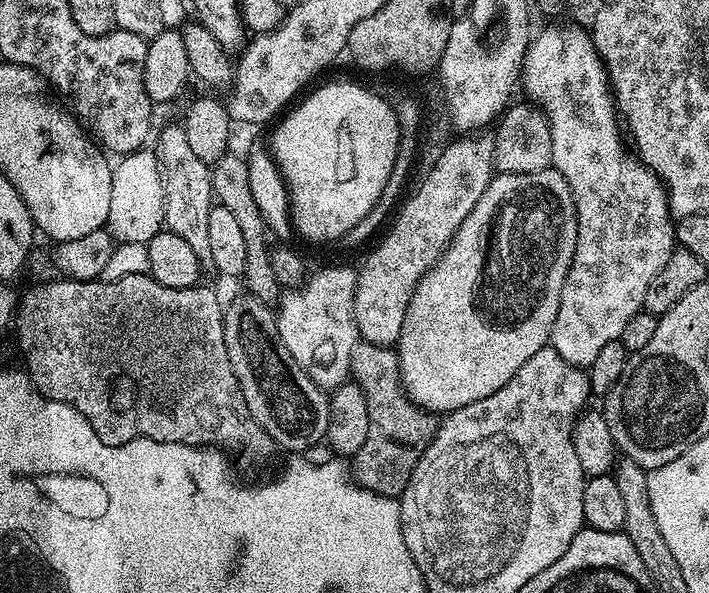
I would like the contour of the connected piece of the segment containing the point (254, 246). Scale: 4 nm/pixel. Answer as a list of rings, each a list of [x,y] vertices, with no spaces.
[[[232,150],[225,152],[220,161],[211,165],[212,190],[219,204],[226,206],[226,210],[234,214],[238,227],[242,229],[242,235],[246,238],[246,267],[242,280],[243,283],[248,283],[247,291],[262,301],[272,302],[281,295],[282,285],[274,274],[270,243],[268,244],[269,230],[264,224],[262,211],[258,210],[253,193],[250,191],[247,159],[243,155],[235,156],[234,152]]]

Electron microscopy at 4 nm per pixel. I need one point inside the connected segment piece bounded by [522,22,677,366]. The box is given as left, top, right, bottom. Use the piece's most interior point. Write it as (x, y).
(625, 230)

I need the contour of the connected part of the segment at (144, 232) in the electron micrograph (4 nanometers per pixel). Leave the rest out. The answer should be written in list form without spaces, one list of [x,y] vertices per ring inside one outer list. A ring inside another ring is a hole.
[[[143,148],[121,157],[113,167],[111,176],[110,214],[107,228],[119,243],[147,244],[164,226],[165,194],[161,172],[153,149]]]

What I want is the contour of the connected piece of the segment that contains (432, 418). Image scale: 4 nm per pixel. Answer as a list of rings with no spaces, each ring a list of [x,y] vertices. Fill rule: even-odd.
[[[363,339],[357,340],[353,352],[350,353],[350,376],[366,394],[370,410],[370,434],[366,434],[366,442],[362,442],[362,450],[358,450],[354,457],[356,463],[354,478],[363,488],[379,490],[384,494],[391,493],[393,491],[391,488],[403,489],[410,482],[414,466],[418,466],[422,454],[428,448],[428,443],[436,437],[437,413],[421,408],[408,396],[408,391],[404,388],[404,380],[400,376],[400,358],[395,347],[374,345]]]

